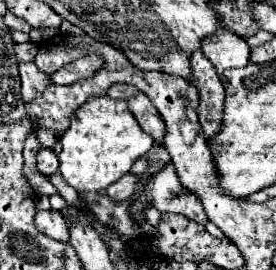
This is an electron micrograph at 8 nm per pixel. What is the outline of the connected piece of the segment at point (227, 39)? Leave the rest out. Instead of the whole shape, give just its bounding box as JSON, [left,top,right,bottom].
[201,31,249,75]

